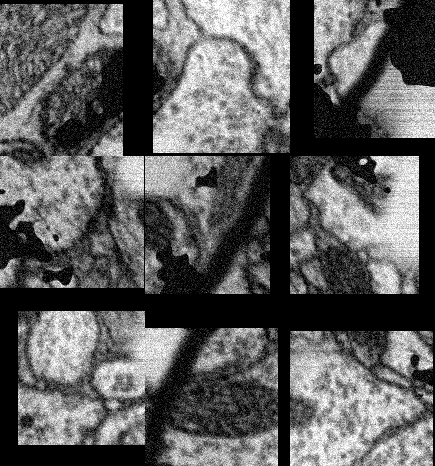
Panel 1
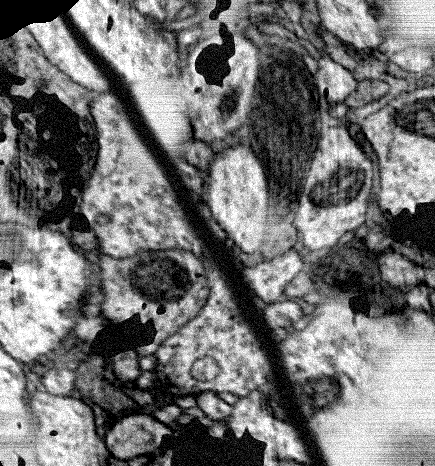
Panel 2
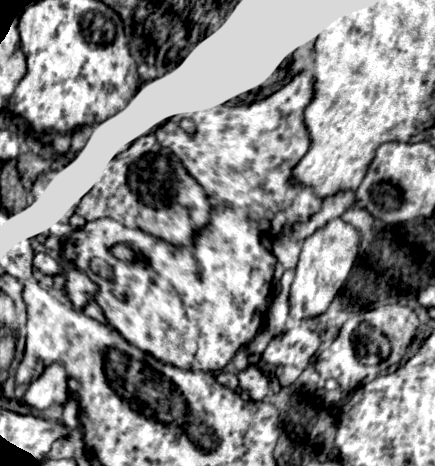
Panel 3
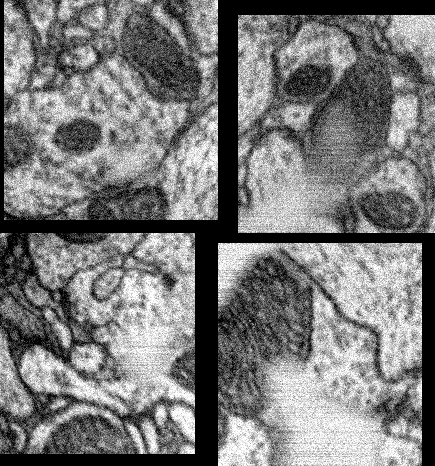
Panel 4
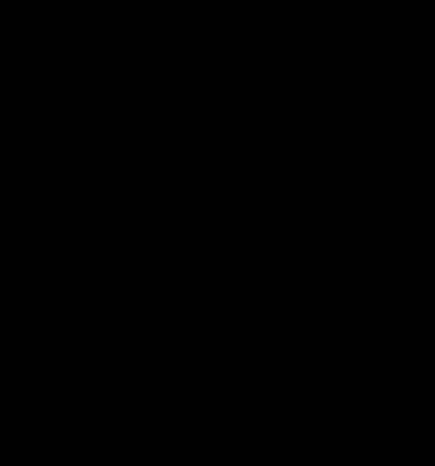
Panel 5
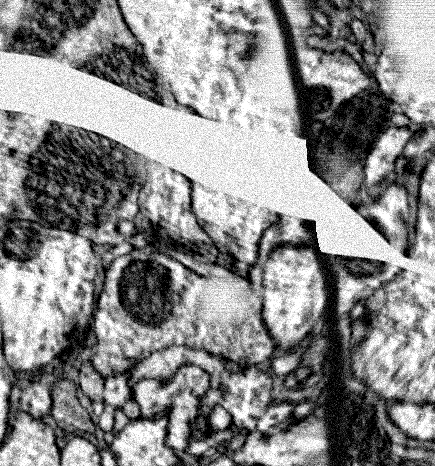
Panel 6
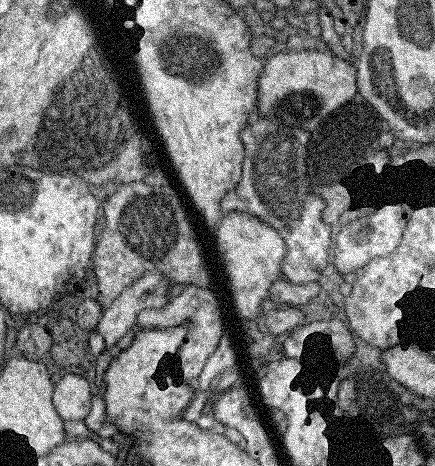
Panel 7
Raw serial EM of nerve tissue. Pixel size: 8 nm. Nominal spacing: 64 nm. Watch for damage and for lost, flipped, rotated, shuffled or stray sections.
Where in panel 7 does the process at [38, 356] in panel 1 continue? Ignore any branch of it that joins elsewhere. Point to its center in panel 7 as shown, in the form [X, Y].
[21, 398]

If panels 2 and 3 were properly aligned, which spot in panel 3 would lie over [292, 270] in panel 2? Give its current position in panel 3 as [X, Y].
[294, 361]

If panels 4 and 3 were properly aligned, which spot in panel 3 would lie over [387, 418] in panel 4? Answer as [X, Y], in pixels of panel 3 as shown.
[257, 221]

